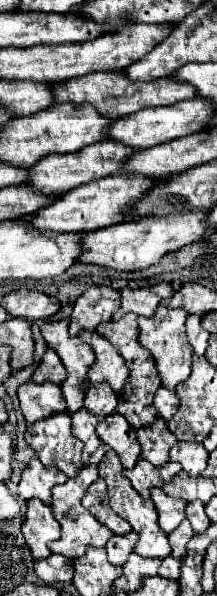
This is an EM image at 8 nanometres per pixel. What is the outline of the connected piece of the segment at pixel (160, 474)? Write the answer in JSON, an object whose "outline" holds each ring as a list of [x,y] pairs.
{"outline":[[[140,459],[132,471],[130,471],[130,469],[124,469],[124,475],[132,481],[132,487],[134,487],[144,499],[148,499],[152,487],[162,487],[162,485],[168,483],[180,469],[182,469],[180,463],[168,463],[168,465],[162,465],[162,467],[154,467],[150,461]]]}

